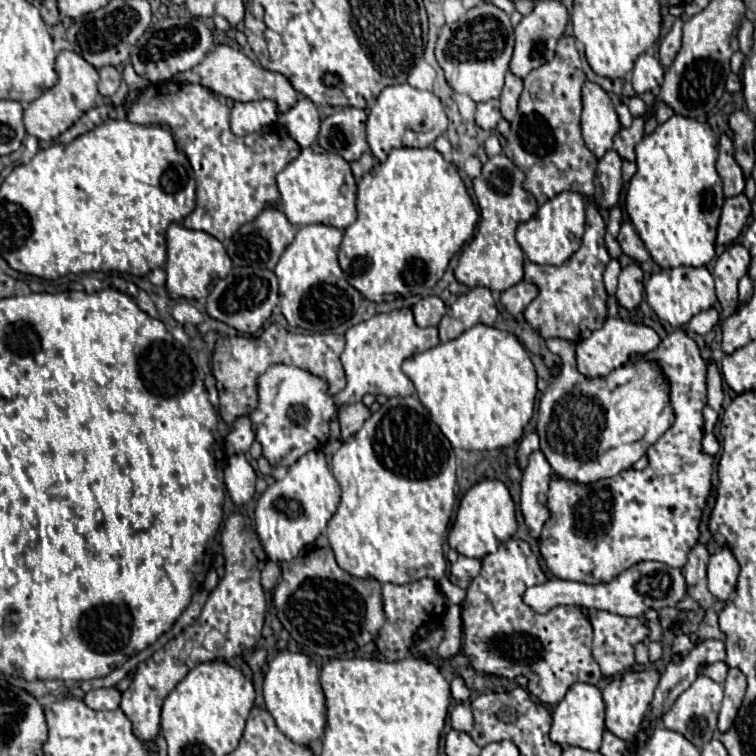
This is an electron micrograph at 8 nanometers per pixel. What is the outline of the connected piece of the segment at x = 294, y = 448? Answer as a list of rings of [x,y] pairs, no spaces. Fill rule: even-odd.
[[[272,364],[272,368],[256,380],[256,388],[258,406],[248,414],[248,418],[252,422],[256,442],[262,444],[262,456],[270,466],[288,468],[306,452],[318,450],[328,442],[328,426],[336,416],[336,406],[328,394],[328,382],[324,378],[296,366]]]

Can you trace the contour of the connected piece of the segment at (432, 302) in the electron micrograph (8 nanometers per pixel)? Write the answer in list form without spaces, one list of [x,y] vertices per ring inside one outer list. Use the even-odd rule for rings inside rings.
[[[426,296],[412,306],[412,312],[414,312],[418,326],[422,326],[422,328],[438,326],[442,316],[446,314],[446,306],[438,296]]]

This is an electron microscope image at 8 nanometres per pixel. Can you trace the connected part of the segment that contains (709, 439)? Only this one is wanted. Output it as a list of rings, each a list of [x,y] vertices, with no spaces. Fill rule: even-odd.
[[[704,434],[702,436],[702,452],[714,456],[718,450],[720,450],[720,444],[718,444],[716,436],[714,434]]]

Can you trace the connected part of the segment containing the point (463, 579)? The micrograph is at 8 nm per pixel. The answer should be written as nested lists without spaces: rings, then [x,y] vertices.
[[[458,556],[458,560],[450,566],[450,580],[460,588],[468,588],[470,580],[478,576],[478,572],[480,572],[480,560]]]

